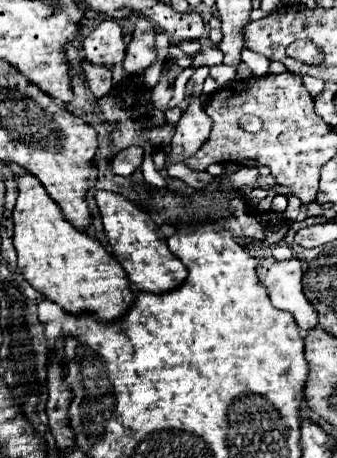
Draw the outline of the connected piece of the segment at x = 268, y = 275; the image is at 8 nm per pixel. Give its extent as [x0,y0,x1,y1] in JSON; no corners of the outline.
[259,258,319,330]

